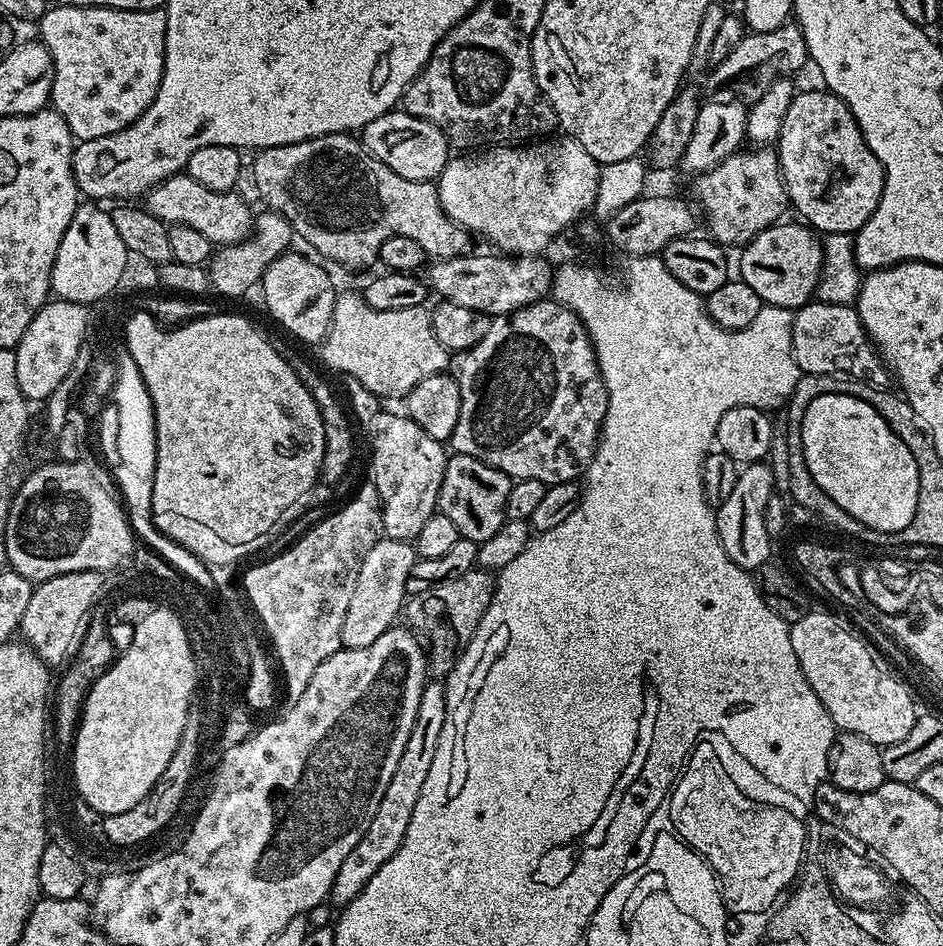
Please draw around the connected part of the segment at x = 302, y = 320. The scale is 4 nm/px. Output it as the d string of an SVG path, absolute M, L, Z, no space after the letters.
M296 250L283 252L278 258L274 258L274 262L270 262L270 266L266 266L258 288L259 291L264 291L264 304L268 307L269 314L290 335L297 336L308 344L319 345L330 330L338 288L332 285L327 270L323 268L325 265L312 260L299 256Z

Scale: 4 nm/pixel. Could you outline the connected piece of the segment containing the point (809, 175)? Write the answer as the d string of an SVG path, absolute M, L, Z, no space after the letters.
M827 90L820 92L797 91L796 97L790 102L790 110L786 110L786 118L780 127L778 155L780 172L784 176L784 188L788 192L791 207L801 212L803 219L817 233L847 232L855 234L874 214L884 189L884 171L874 158L874 154L866 146L863 134L860 133L854 114L838 98Z

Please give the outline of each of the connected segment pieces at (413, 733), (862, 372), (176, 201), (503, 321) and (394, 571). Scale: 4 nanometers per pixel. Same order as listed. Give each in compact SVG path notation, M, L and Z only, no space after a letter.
M440 682L424 685L422 702L418 704L418 714L414 718L414 730L410 730L410 738L406 738L406 750L402 750L402 758L398 758L398 767L386 785L386 794L382 794L382 802L378 802L378 810L374 810L374 819L370 826L366 826L362 842L358 842L358 846L354 846L350 854L346 854L346 862L342 862L338 874L334 874L330 893L333 905L343 906L354 902L354 898L362 894L366 882L370 882L370 878L374 878L374 874L378 874L378 870L382 870L382 866L386 866L386 862L394 858L398 846L402 846L402 838L406 838L406 826L410 826L414 805L418 803L418 794L422 794L426 774L430 774L434 754L438 751L438 738L442 738L442 726L446 726L448 703L444 689L445 685Z
M809 302L795 309L792 317L792 353L803 375L839 376L845 381L863 382L874 388L889 387L888 365L880 359L876 345L868 339L852 304Z
M177 174L156 185L147 193L146 207L153 216L158 217L165 224L194 226L198 234L206 234L206 238L213 246L223 246L236 244L239 240L247 240L252 231L253 209L248 209L247 202L236 195L235 191L206 190L206 186L194 182L194 178L190 178L187 174Z
M545 298L527 304L525 308L519 308L509 312L507 316L494 316L490 322L490 330L482 337L478 346L470 346L465 352L455 353L450 360L450 375L458 382L458 390L462 398L462 406L458 410L458 426L454 426L454 434L450 441L453 453L470 458L478 458L506 475L513 481L541 480L544 484L557 484L567 480L575 481L592 463L596 453L596 445L600 442L600 430L604 426L604 420L608 416L608 391L604 385L604 379L600 373L600 363L596 360L596 351L592 345L592 339L588 336L586 326L577 318L576 313L568 309L566 304L557 304L551 298Z
M382 538L374 546L370 546L358 570L358 582L354 582L350 610L346 610L346 619L342 622L340 642L343 647L370 646L378 642L378 638L382 638L382 634L386 634L386 630L397 623L408 596L406 578L410 578L410 570L416 564L417 559L415 547L406 540Z

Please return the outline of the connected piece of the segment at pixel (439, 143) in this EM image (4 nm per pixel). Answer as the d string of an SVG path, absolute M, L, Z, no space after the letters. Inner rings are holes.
M393 110L374 118L374 122L362 130L362 143L369 154L378 158L378 162L390 166L394 174L411 180L435 181L450 159L448 135L438 126L414 118L403 110Z

